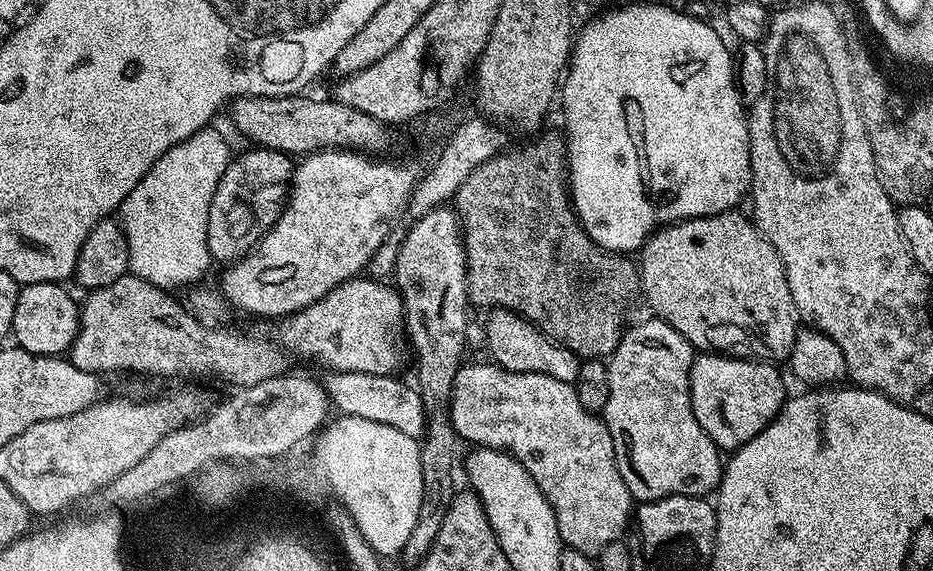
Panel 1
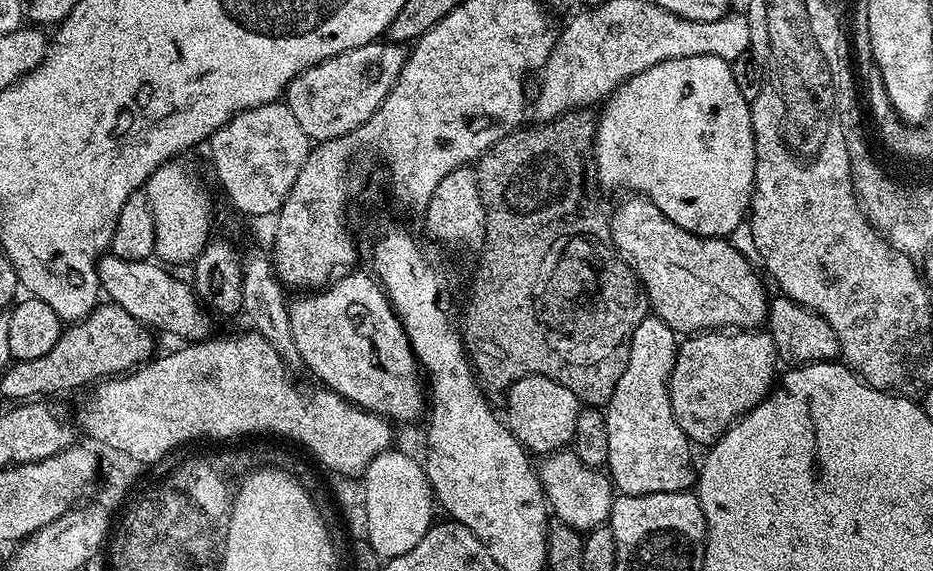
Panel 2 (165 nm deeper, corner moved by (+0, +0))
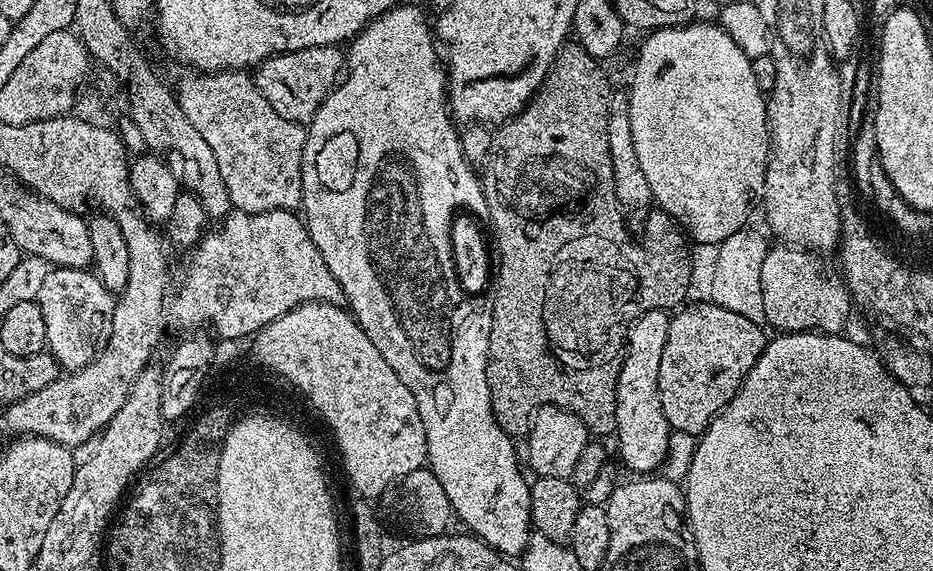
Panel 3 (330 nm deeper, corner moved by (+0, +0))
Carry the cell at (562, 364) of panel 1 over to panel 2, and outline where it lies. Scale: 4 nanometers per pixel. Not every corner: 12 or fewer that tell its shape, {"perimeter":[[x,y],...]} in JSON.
{"perimeter":[[557,380],[506,389],[506,423],[529,453],[567,449],[580,399]]}

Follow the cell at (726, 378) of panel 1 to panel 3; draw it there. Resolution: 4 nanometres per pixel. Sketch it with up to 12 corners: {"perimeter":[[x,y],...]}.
{"perimeter":[[718,304],[669,319],[658,398],[699,437],[758,362],[763,327]]}

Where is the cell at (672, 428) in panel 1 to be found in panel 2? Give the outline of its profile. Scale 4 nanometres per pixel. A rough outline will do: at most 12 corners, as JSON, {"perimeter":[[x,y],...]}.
{"perimeter":[[646,315],[604,417],[617,493],[693,487],[677,333]]}

